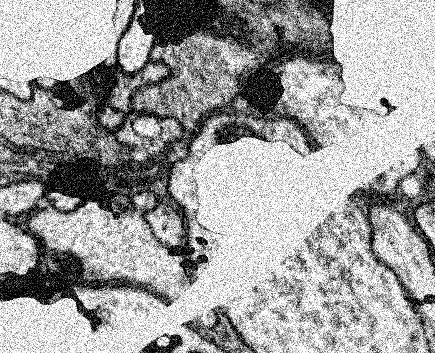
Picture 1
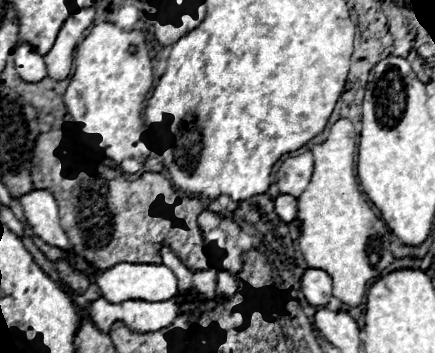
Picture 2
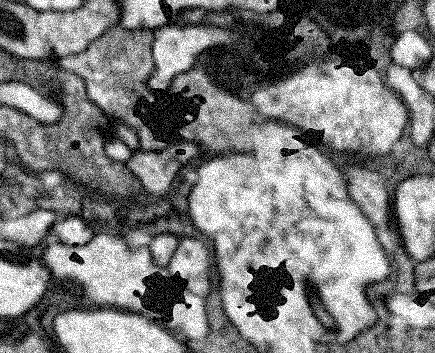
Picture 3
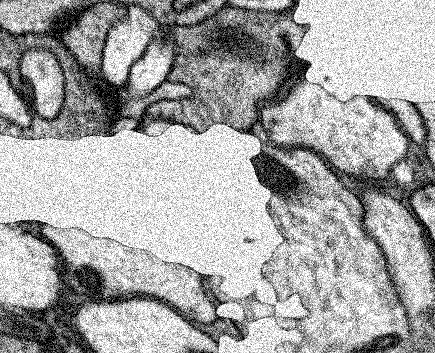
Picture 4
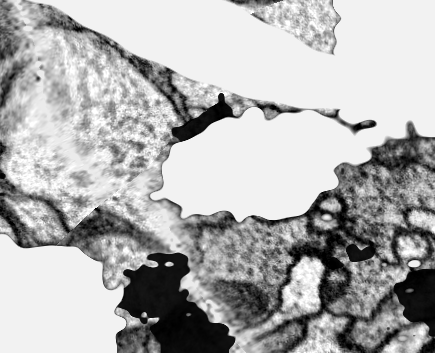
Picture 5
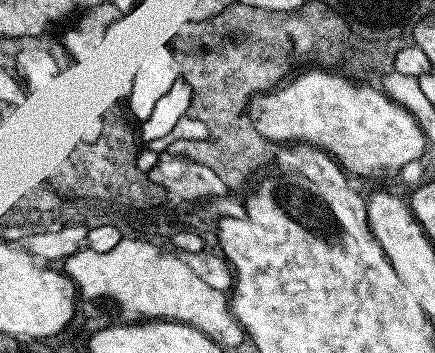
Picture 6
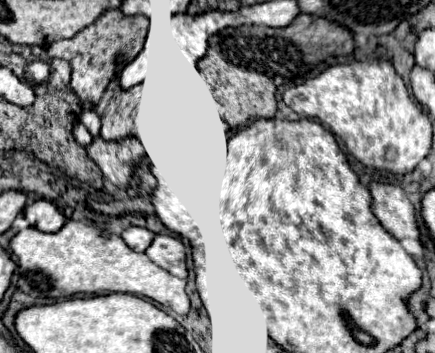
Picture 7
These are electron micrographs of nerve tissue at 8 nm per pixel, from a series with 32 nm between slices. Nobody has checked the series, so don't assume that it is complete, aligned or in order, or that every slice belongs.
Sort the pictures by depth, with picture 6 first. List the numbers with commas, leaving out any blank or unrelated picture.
6, 4, 1, 2, 5, 7, 3

